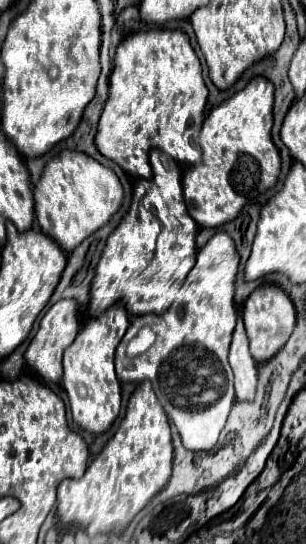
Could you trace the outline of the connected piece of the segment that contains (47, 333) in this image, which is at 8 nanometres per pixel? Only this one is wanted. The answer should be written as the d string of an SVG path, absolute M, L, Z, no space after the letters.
M59 301L41 319L39 329L37 329L35 337L31 339L31 343L29 343L27 351L23 353L23 357L47 383L59 383L61 377L63 377L63 353L73 343L77 333L79 333L77 303L75 301Z

